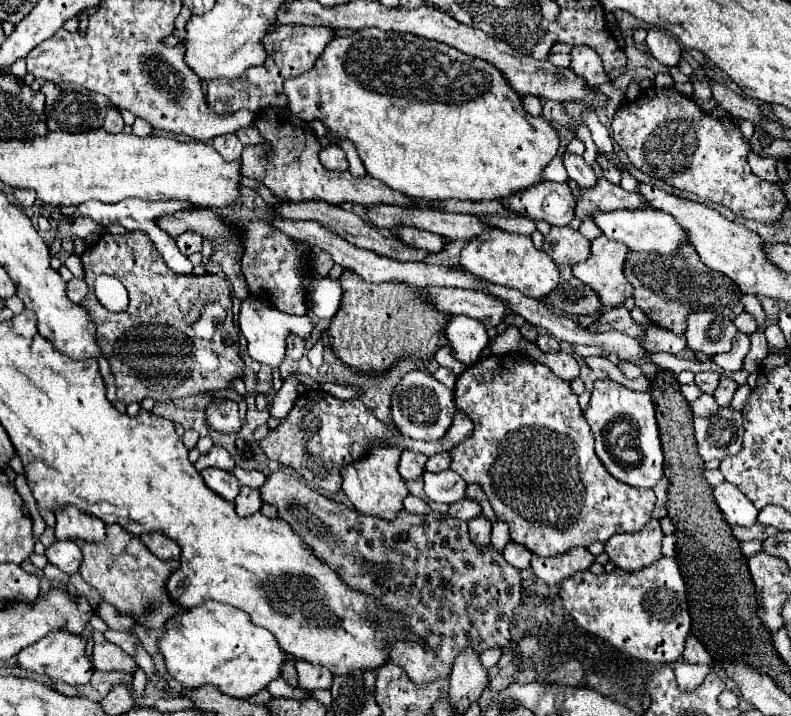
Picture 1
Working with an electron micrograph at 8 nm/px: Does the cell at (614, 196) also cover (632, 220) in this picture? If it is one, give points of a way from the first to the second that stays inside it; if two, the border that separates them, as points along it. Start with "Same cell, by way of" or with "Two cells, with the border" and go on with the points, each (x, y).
Two cells, with the border (592, 216), (594, 213), (597, 212), (612, 212), (620, 209), (636, 210), (651, 208)

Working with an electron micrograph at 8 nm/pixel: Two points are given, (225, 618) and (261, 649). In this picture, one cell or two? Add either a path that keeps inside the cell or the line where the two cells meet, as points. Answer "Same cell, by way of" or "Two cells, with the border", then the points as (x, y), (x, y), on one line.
Same cell, by way of (251, 641)

